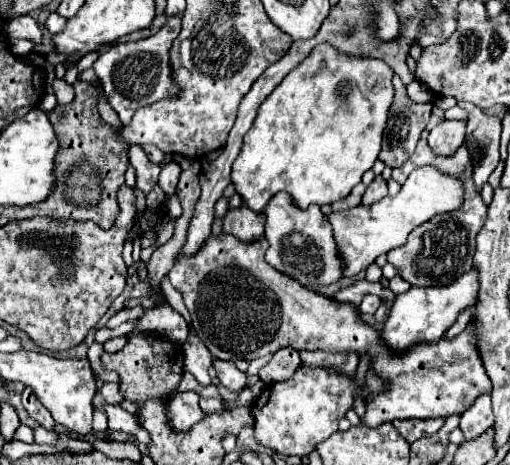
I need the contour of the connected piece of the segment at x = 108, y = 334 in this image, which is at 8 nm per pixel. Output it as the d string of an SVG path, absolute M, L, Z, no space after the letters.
M168 303L164 305L156 305L152 309L146 309L144 315L138 319L138 321L128 321L128 323L122 323L120 327L114 327L114 329L98 329L96 331L96 341L98 343L106 343L108 339L112 337L118 337L118 335L130 335L134 329L144 329L144 331L152 331L156 329L156 333L168 337L170 341L176 341L176 343L184 343L186 337L188 337L188 323L186 323L184 317L174 311Z

